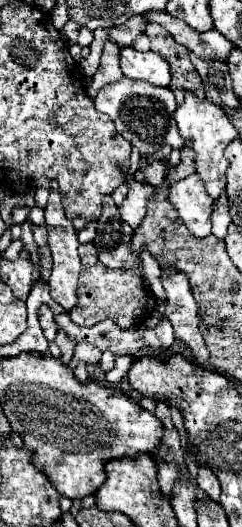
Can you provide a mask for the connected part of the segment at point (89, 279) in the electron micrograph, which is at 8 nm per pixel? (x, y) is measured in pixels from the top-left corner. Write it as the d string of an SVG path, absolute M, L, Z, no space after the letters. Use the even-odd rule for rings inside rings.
M82 244L78 248L78 254L82 260L82 272L80 272L80 282L78 282L78 304L76 308L70 310L70 318L76 326L90 328L110 318L122 330L128 330L132 326L140 326L140 322L154 312L156 298L148 290L140 260L132 270L130 268L128 270L110 270L98 262L97 250L92 244Z

